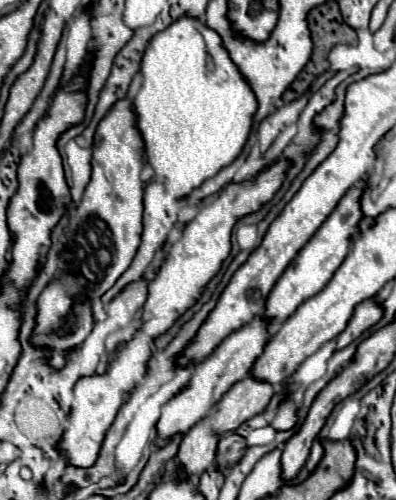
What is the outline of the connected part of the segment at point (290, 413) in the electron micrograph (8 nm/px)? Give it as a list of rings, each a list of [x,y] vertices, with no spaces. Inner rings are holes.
[[[288,397],[276,411],[276,417],[272,421],[272,427],[278,431],[286,431],[292,429],[296,423],[296,405],[292,401],[292,397]]]

